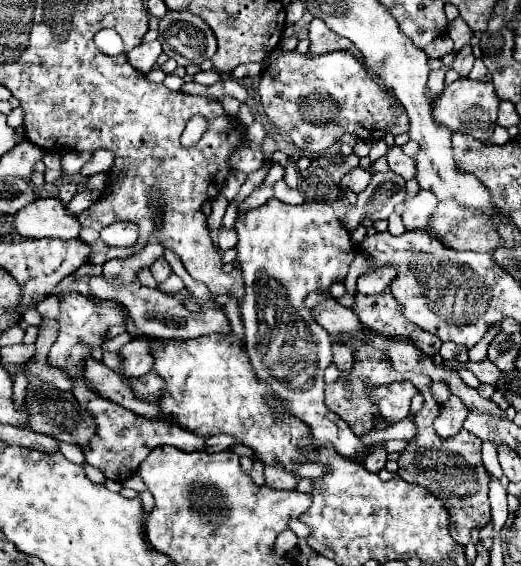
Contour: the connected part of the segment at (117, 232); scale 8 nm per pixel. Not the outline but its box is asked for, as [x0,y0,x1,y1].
[101,222,139,248]

